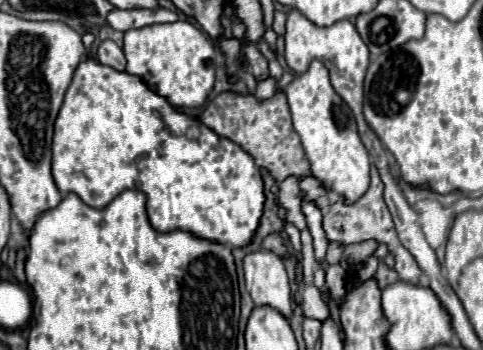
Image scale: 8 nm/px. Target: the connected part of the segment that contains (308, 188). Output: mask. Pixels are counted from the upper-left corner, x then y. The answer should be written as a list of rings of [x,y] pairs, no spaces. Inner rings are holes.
[[[277,90],[275,96],[267,100],[257,100],[253,94],[221,92],[205,106],[205,110],[197,116],[197,120],[201,120],[207,128],[217,132],[219,136],[237,142],[245,152],[249,152],[255,158],[259,168],[267,168],[267,172],[277,184],[289,176],[295,176],[299,182],[299,198],[303,202],[315,204],[317,210],[323,210],[325,206],[331,204],[327,198],[329,188],[325,188],[309,170],[309,162],[301,148],[299,136],[291,124],[291,114],[283,90]]]

